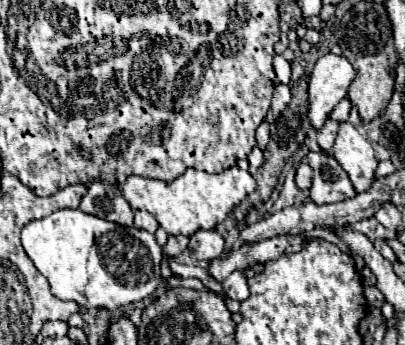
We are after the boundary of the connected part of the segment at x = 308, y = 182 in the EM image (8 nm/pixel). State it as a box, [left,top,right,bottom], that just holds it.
[296,162,312,190]

